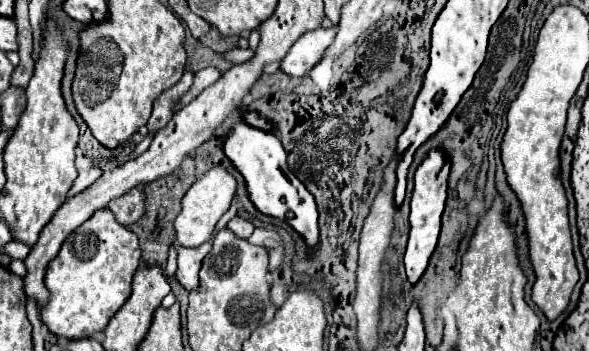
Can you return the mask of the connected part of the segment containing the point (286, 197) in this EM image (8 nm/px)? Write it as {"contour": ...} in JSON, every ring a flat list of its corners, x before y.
{"contour":[[236,124,224,140,224,152,244,176,248,192,250,192,250,200,254,202,254,206,262,214,286,220,296,232,304,236,310,248,316,248,318,244,316,202,314,202,314,196,308,192,308,188,290,172,286,164,286,152,280,140,270,132,264,132,246,124]]}

